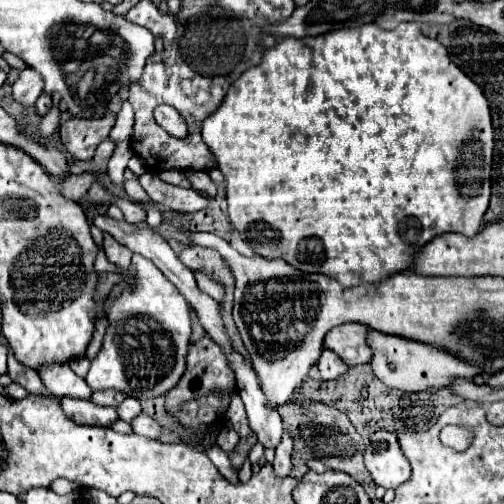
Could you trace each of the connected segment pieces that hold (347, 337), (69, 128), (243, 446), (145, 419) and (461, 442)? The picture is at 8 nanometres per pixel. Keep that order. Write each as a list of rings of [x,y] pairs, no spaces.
[[[352,322],[332,328],[324,338],[324,346],[336,352],[348,366],[356,366],[372,360],[372,348],[366,340],[368,326]]]
[[[106,114],[104,118],[70,118],[60,126],[60,138],[66,150],[76,160],[90,160],[94,156],[96,146],[108,138],[114,126],[114,114]]]
[[[250,432],[246,438],[240,438],[240,442],[236,444],[236,448],[232,452],[228,452],[228,458],[232,462],[234,470],[240,470],[240,466],[244,464],[244,460],[248,458],[248,452],[252,450],[252,446],[258,442],[256,432]]]
[[[144,412],[132,420],[132,430],[138,436],[146,436],[146,438],[158,438],[162,434],[162,426]]]
[[[446,426],[440,432],[440,440],[444,446],[451,446],[454,450],[466,450],[472,440],[472,432],[460,426]]]

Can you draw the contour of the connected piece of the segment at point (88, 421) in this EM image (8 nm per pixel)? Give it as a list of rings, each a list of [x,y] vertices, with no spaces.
[[[64,398],[64,400],[62,400],[62,410],[64,410],[64,414],[66,414],[72,422],[84,424],[84,426],[110,428],[110,426],[118,420],[116,408],[102,408],[102,406],[92,404],[90,400]]]

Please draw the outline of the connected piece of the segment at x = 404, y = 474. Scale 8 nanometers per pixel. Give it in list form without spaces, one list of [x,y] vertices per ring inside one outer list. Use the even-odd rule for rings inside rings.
[[[378,430],[364,450],[364,464],[376,486],[396,488],[410,478],[410,464],[404,458],[394,432]]]

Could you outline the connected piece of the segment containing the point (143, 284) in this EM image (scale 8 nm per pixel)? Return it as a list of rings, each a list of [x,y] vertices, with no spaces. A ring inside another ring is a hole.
[[[140,256],[140,264],[134,264],[134,266],[140,266],[136,270],[136,274],[132,274],[132,278],[136,278],[134,298],[132,298],[130,290],[124,290],[122,296],[112,304],[112,308],[108,312],[110,326],[106,330],[102,350],[92,360],[92,366],[90,366],[84,380],[88,382],[88,386],[92,390],[114,388],[114,390],[124,392],[126,396],[136,398],[136,400],[150,400],[150,398],[168,394],[184,376],[192,320],[190,320],[190,306],[188,306],[186,298],[150,260]]]

